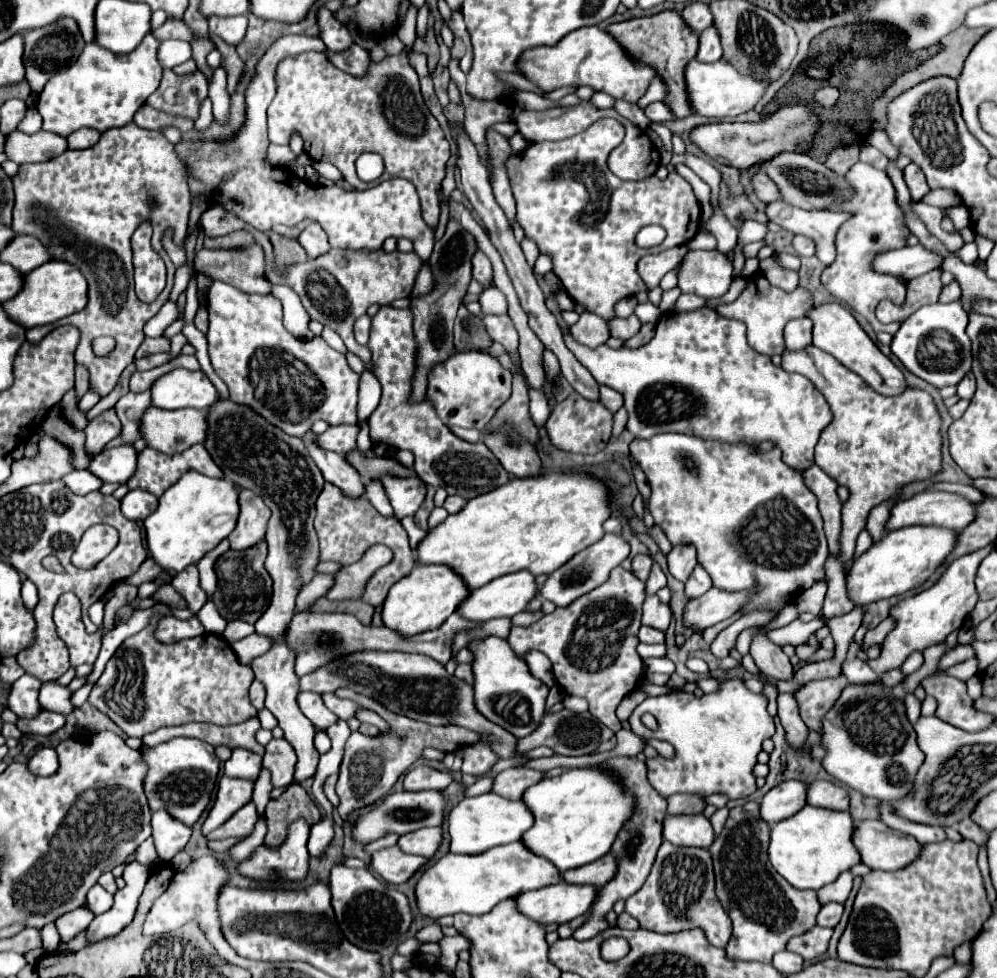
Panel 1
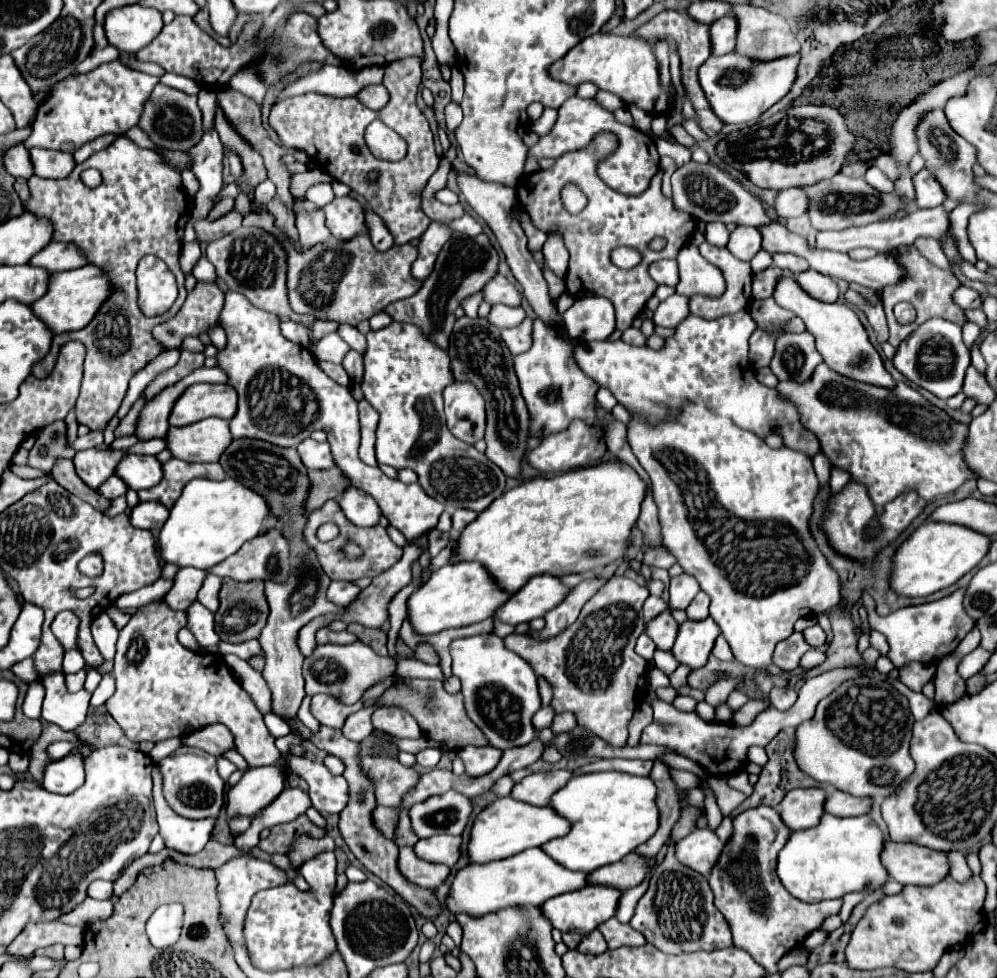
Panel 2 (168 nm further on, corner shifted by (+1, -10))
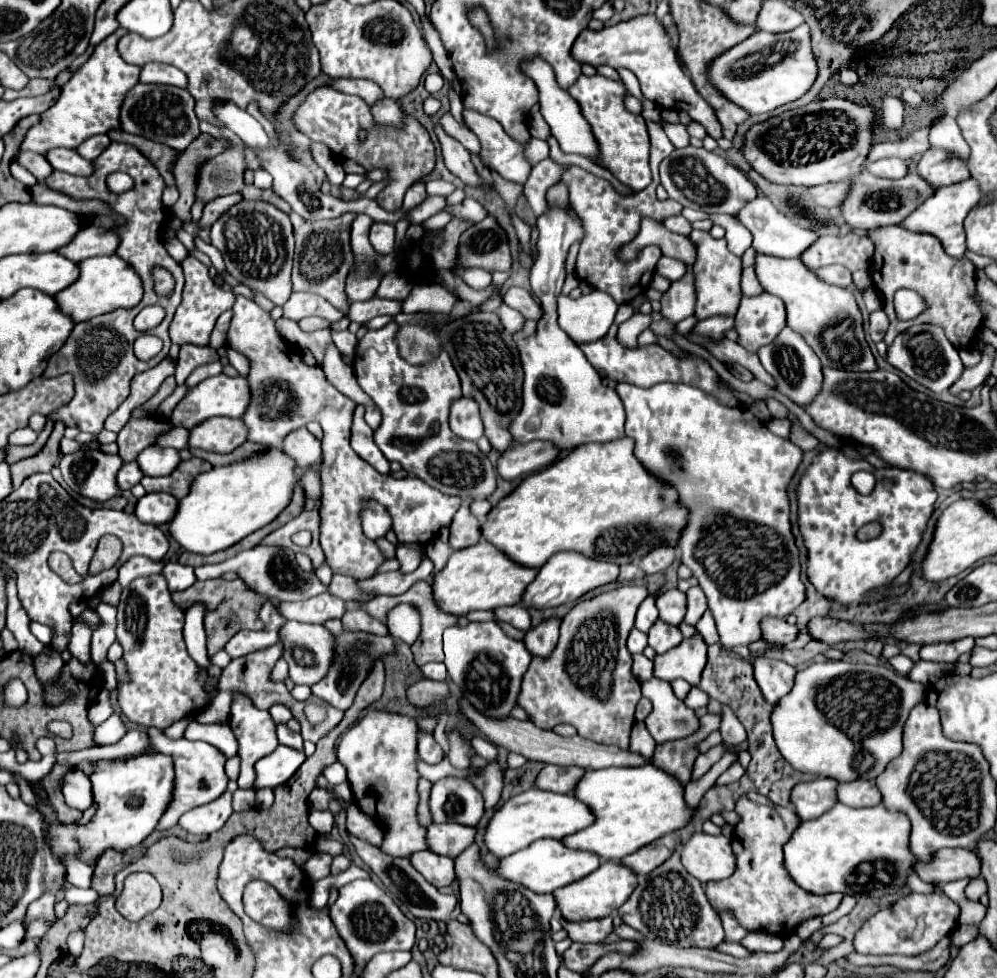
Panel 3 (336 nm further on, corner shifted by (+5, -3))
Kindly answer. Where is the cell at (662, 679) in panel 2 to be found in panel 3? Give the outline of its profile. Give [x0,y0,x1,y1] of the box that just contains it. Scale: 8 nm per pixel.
[654,633,706,685]

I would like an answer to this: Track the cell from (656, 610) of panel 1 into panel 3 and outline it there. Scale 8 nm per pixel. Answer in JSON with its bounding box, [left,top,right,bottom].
[648,619,682,653]

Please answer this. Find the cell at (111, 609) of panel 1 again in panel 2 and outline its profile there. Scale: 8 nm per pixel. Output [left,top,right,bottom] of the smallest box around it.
[65,666,91,693]

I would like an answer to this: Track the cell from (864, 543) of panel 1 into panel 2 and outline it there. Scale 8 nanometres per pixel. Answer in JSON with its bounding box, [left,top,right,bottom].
[862,590,974,668]

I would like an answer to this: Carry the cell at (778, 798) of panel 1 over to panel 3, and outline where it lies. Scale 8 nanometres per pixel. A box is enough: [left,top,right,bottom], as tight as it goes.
[790,777,838,821]

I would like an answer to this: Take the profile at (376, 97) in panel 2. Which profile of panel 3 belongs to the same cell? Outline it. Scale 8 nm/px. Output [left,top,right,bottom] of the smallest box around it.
[372,97,402,125]

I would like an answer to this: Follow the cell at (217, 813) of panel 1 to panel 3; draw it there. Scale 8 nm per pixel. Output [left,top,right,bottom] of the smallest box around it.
[252,747,304,789]

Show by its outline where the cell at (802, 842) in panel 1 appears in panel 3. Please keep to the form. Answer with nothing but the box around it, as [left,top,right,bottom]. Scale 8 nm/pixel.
[784,803,916,897]

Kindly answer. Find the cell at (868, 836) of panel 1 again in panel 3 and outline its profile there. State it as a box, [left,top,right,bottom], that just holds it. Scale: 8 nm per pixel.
[914,849,980,883]

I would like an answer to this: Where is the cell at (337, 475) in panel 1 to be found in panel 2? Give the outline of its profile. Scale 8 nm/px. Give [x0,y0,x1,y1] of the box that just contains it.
[340,488,380,528]

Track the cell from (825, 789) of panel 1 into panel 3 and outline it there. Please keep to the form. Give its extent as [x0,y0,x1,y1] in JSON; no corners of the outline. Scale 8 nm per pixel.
[838,781,882,807]

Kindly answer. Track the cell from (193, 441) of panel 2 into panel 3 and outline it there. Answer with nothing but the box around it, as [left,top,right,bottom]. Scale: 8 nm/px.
[188,417,246,453]

